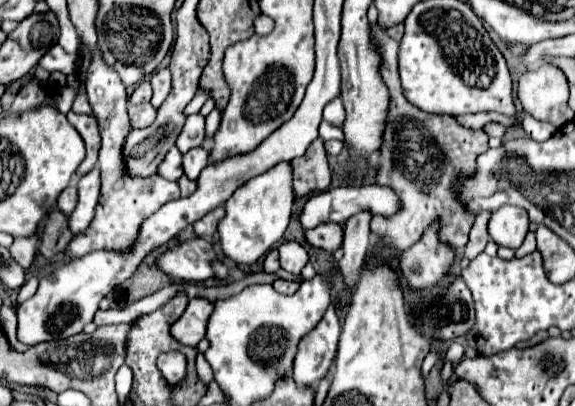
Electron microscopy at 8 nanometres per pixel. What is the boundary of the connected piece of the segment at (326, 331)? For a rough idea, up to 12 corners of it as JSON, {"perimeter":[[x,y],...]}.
{"perimeter":[[329,306],[299,344],[297,386],[315,388],[327,376],[341,326]]}

